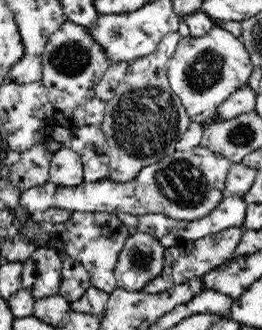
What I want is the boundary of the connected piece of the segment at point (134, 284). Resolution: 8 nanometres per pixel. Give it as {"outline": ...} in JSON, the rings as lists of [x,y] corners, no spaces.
{"outline":[[[137,231],[127,238],[114,269],[118,287],[127,291],[141,292],[153,278],[162,273],[165,248],[158,241],[159,238],[154,235]]]}

